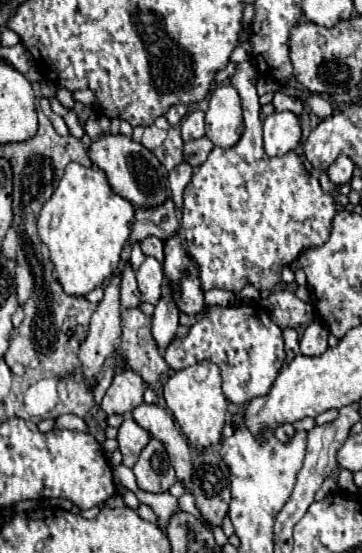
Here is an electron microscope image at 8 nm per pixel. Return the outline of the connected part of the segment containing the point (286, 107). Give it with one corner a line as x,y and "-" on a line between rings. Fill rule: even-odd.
274,93
274,107
276,111
292,111
296,117
302,117
302,101
300,97
292,97
286,93

